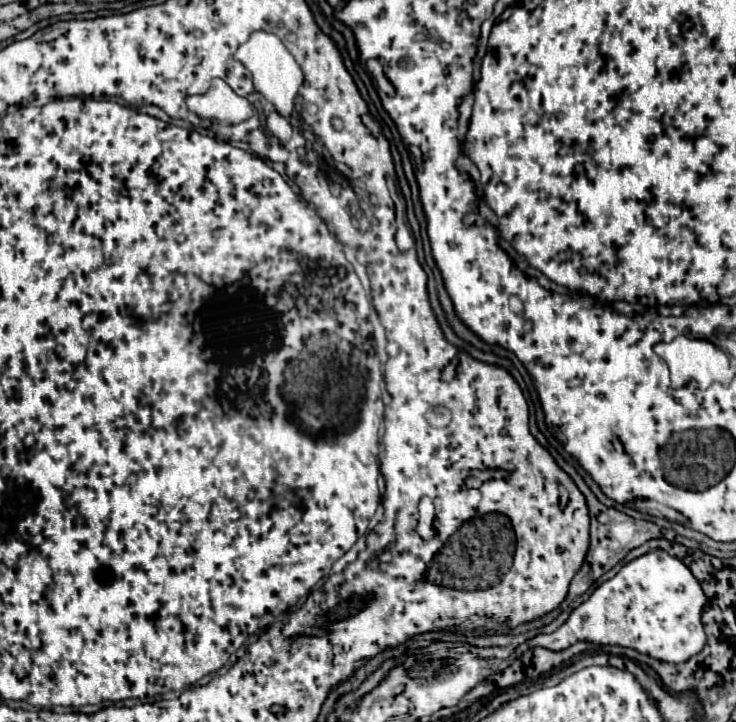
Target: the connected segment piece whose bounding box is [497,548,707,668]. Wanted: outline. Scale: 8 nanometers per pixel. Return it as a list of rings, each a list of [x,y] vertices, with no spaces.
[[[657,548],[629,564],[625,564],[611,580],[603,582],[581,606],[577,606],[565,624],[551,634],[539,634],[517,646],[509,658],[497,660],[499,668],[511,666],[513,658],[531,646],[547,646],[549,650],[563,650],[579,640],[595,644],[619,644],[661,662],[679,664],[701,652],[705,632],[701,624],[703,602],[707,602],[699,582],[691,570],[675,556]]]

